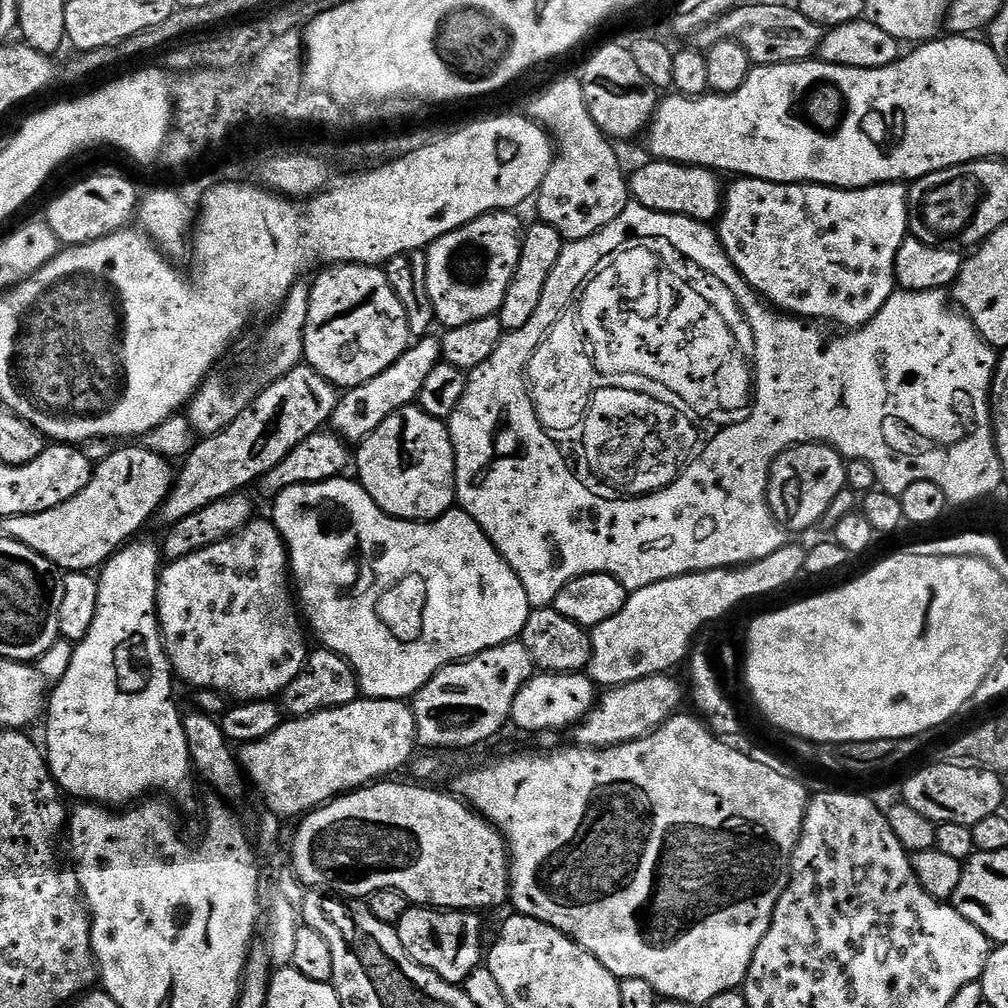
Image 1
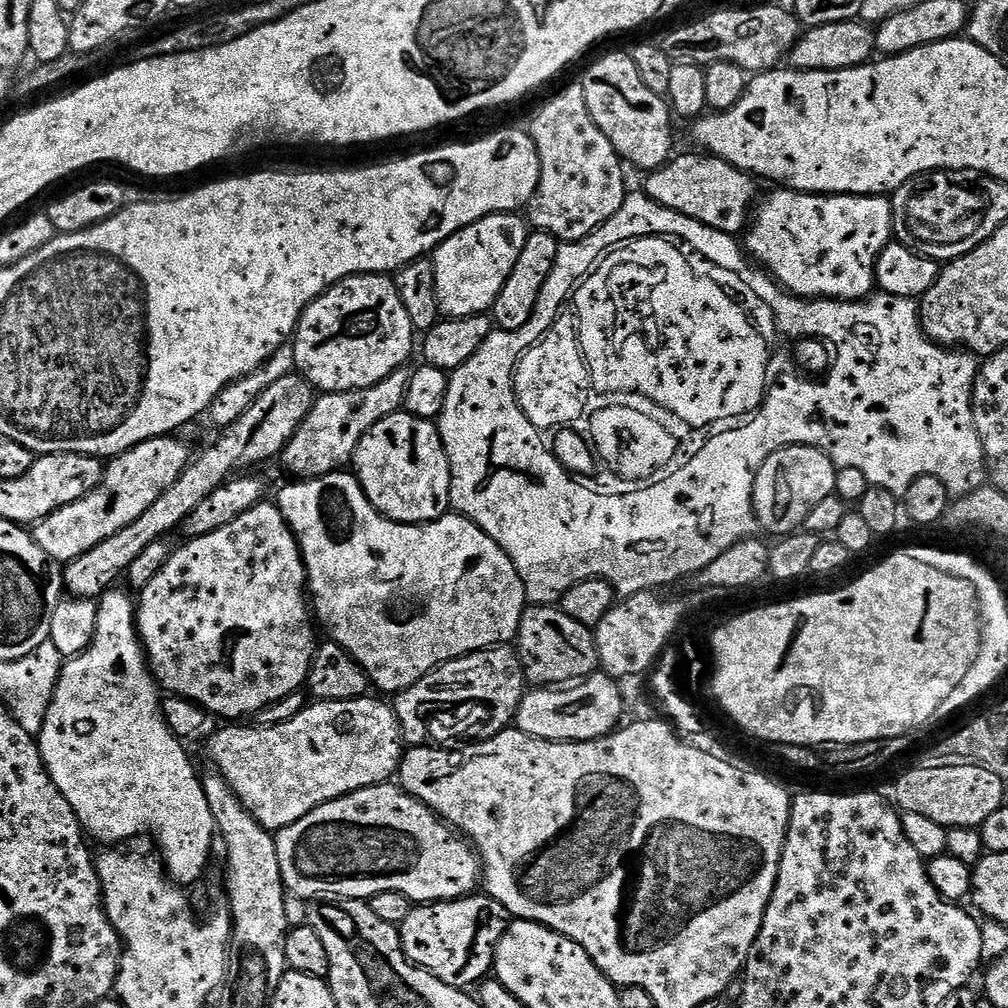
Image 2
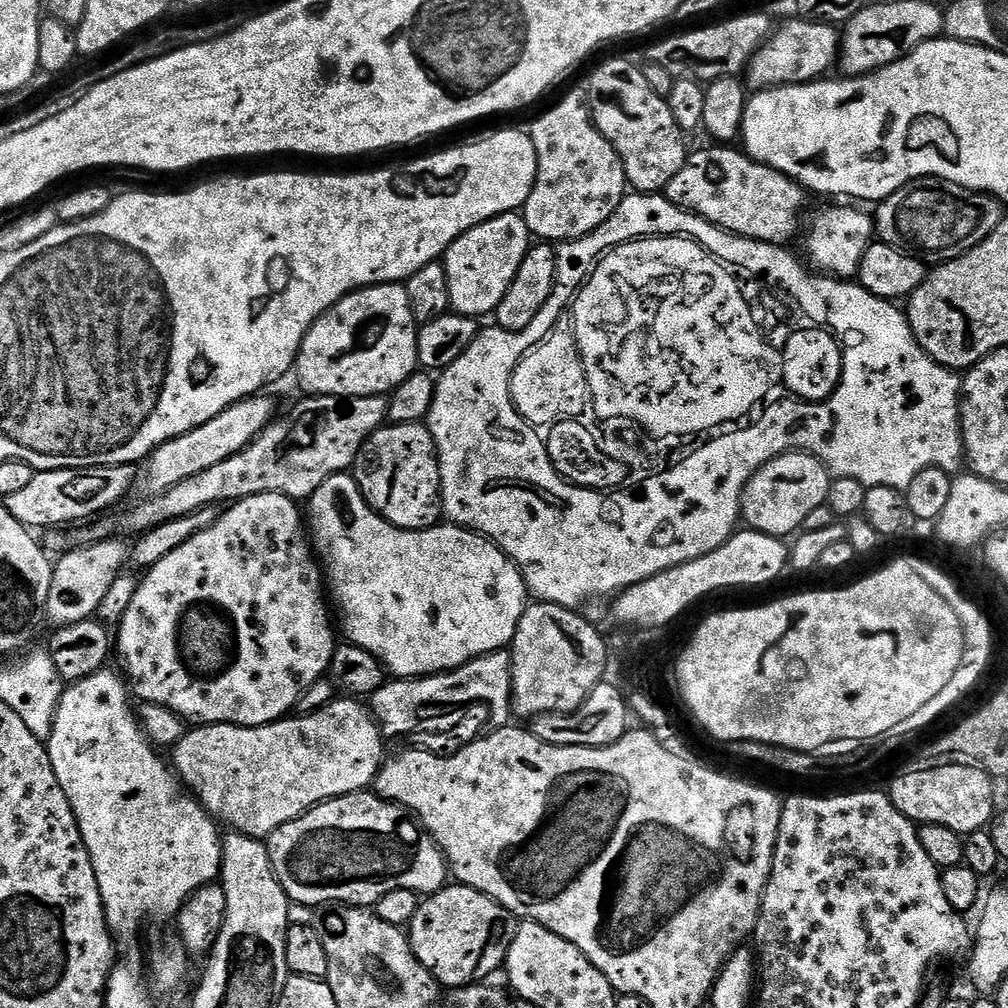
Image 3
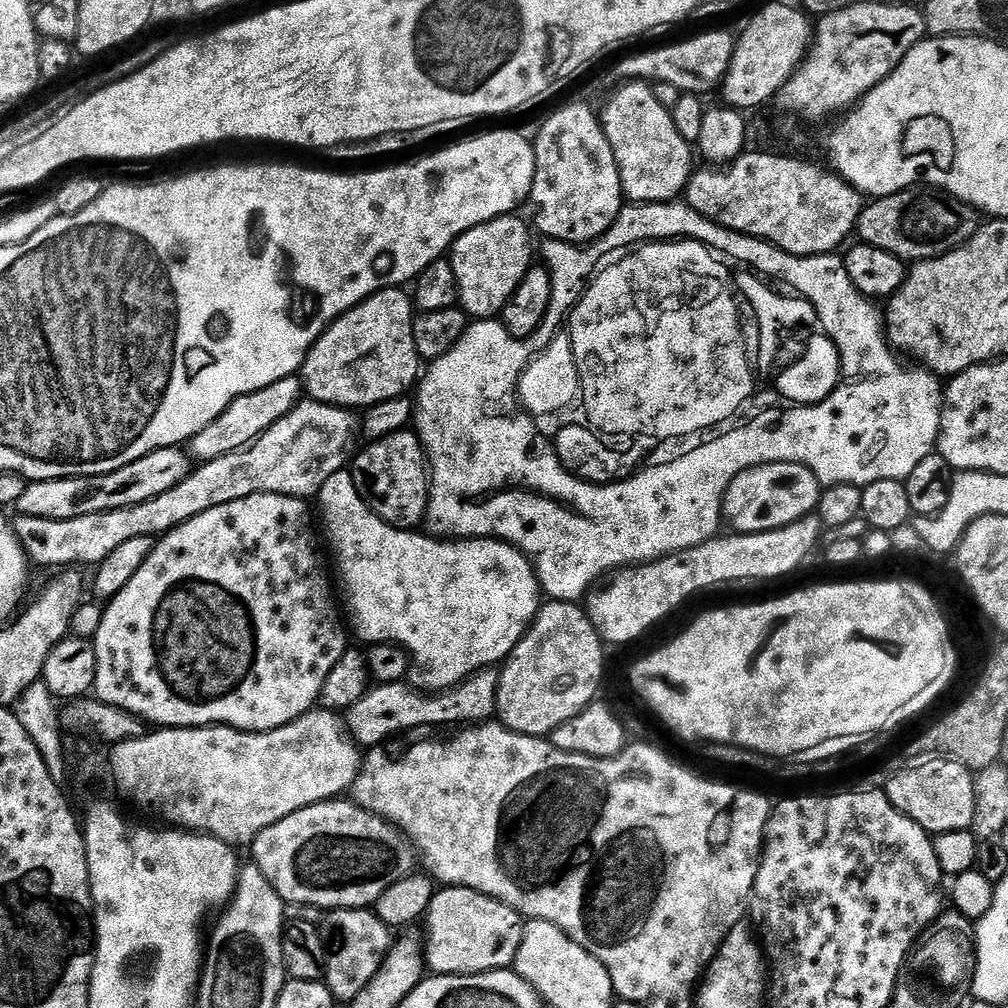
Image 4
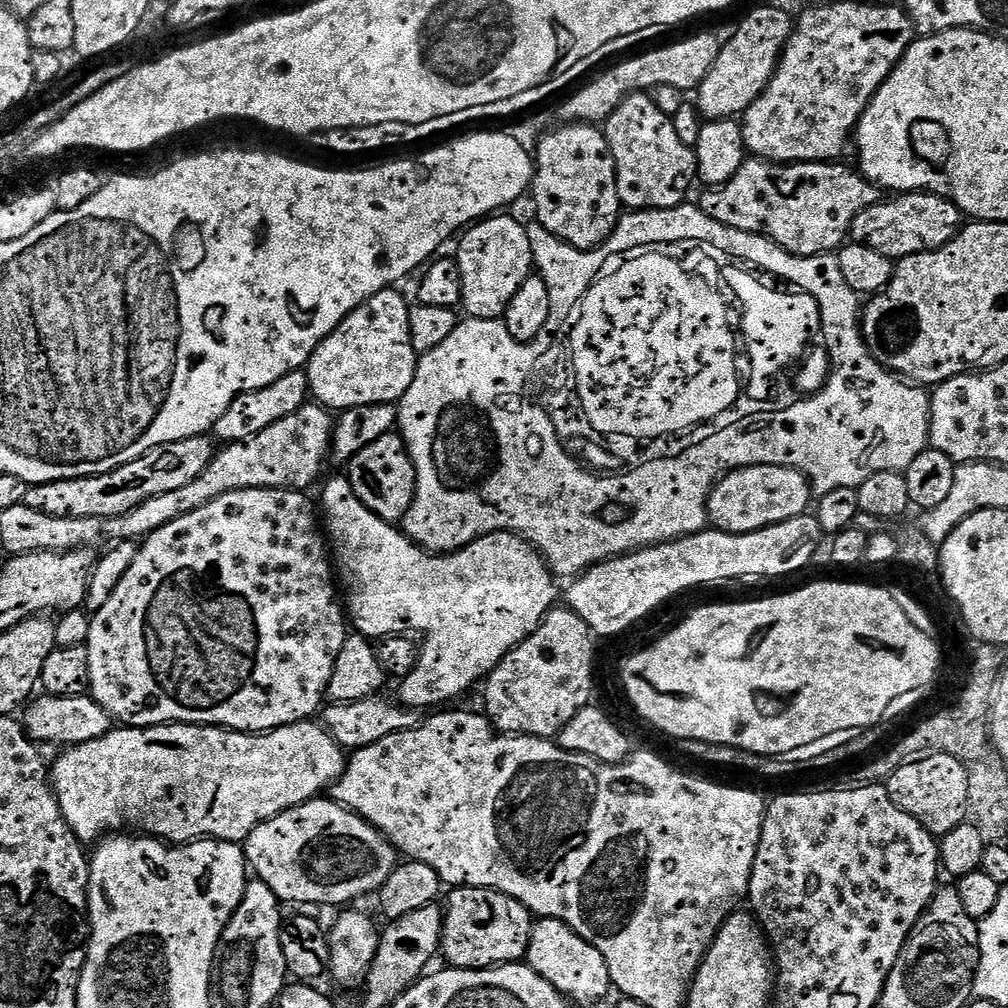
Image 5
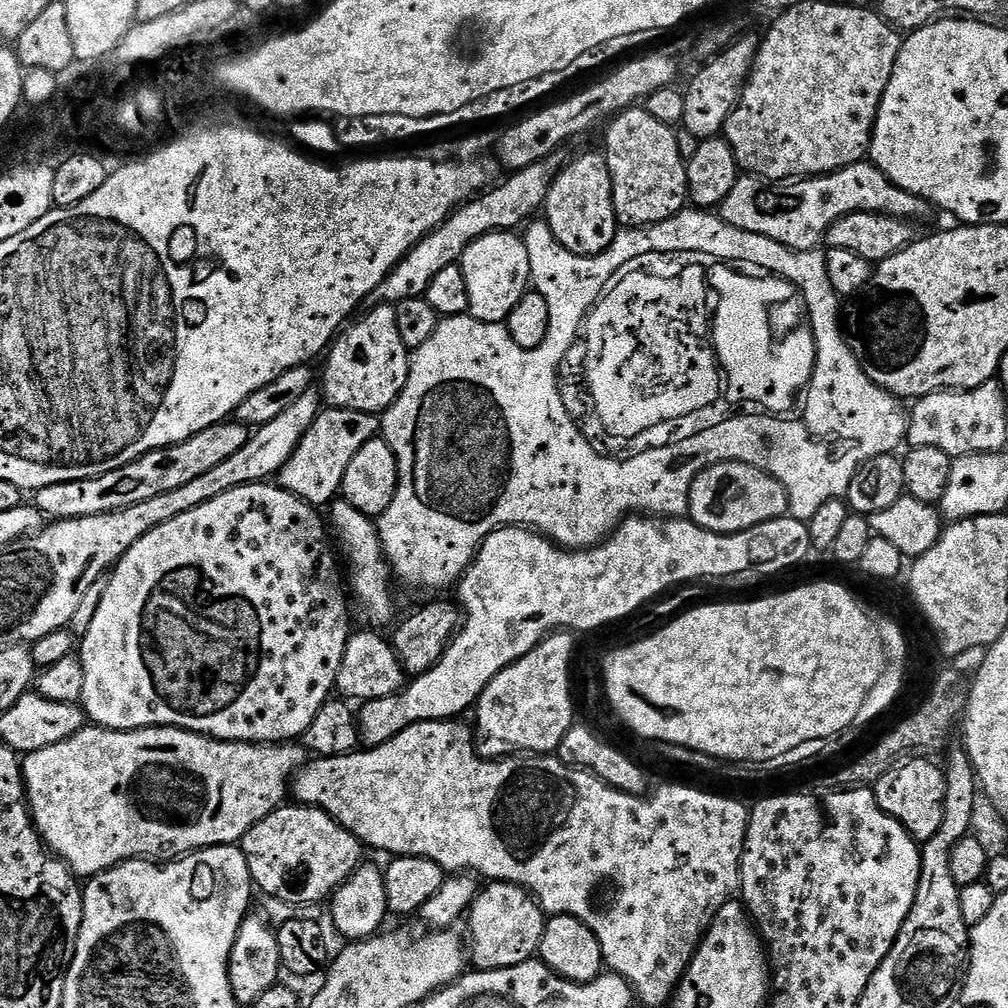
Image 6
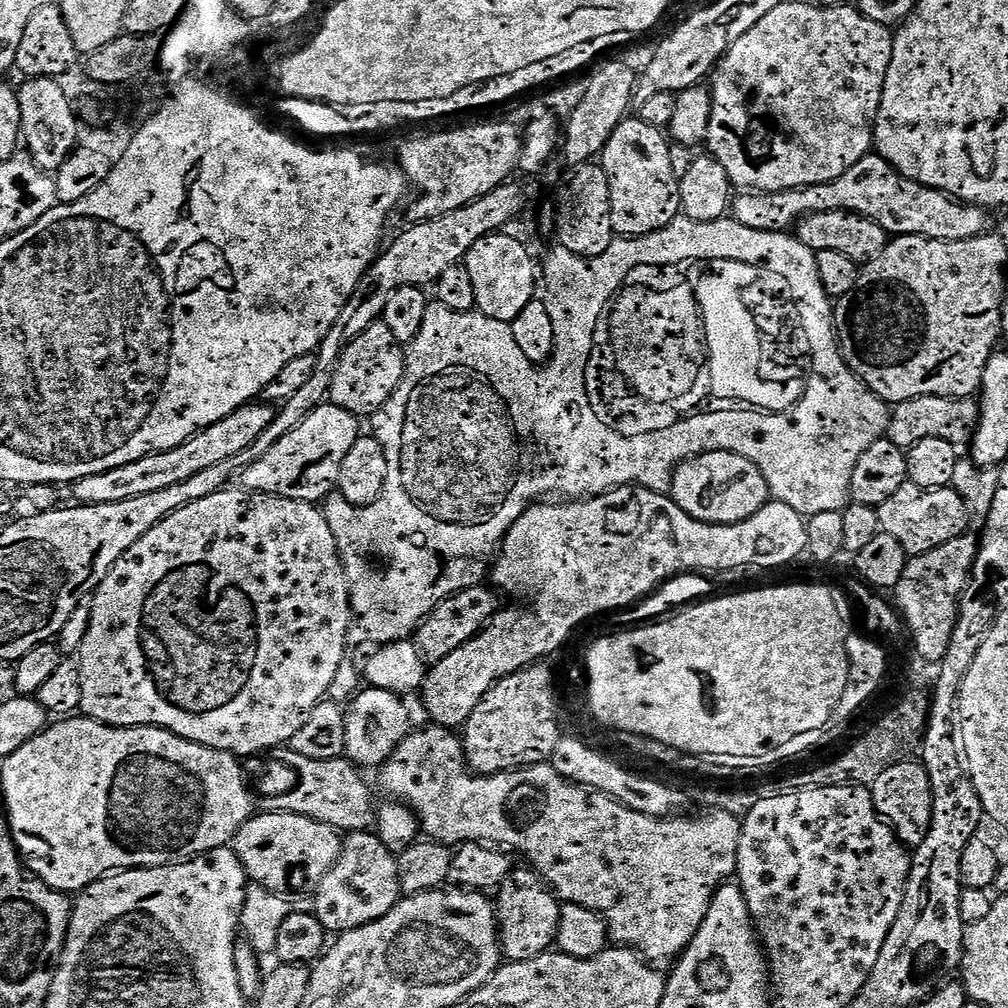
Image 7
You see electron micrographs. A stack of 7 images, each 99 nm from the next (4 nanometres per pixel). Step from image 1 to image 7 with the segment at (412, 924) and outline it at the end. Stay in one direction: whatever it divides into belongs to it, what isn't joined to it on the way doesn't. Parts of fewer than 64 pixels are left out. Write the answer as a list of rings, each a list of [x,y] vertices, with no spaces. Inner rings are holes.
[[[513,867],[494,896],[500,925],[500,947],[509,961],[533,960],[555,945],[560,926],[561,901],[547,880],[531,867]]]

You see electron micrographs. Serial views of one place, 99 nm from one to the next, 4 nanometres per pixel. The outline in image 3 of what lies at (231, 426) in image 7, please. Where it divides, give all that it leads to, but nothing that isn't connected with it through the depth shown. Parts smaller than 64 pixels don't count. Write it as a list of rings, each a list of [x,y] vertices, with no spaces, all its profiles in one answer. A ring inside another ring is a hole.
[[[119,464],[117,468],[63,468],[62,470],[50,470],[49,472],[37,472],[34,478],[30,478],[30,483],[26,485],[21,491],[10,494],[9,496],[3,497],[2,502],[6,507],[8,507],[8,513],[13,516],[20,524],[23,524],[25,528],[29,530],[37,530],[36,528],[44,528],[43,530],[52,530],[57,526],[64,526],[60,524],[72,524],[75,520],[86,520],[90,516],[91,518],[99,517],[102,513],[105,513],[107,510],[113,509],[110,508],[114,504],[118,503],[124,495],[132,488],[132,483],[138,480],[138,472],[135,467],[131,464]]]

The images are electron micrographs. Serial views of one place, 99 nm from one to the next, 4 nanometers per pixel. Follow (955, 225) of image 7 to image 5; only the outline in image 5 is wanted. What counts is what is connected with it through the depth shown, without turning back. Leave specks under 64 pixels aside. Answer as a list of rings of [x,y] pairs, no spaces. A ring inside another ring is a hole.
[[[748,158],[738,174],[730,178],[730,182],[719,188],[708,188],[705,196],[698,200],[698,206],[710,218],[734,230],[758,232],[795,256],[832,254],[849,239],[854,218],[858,218],[862,210],[879,204],[882,199],[881,189],[871,184],[855,167],[852,168],[847,168],[844,162],[777,164],[759,158]]]

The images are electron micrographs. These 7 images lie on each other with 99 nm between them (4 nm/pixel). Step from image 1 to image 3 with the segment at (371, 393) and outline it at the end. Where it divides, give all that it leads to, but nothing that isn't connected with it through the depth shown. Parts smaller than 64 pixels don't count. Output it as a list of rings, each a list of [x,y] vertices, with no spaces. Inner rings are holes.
[[[387,395],[351,398],[308,396],[289,410],[285,420],[273,419],[252,443],[238,454],[228,456],[226,462],[218,462],[218,466],[210,466],[210,470],[202,470],[202,474],[194,474],[194,478],[178,482],[178,486],[149,495],[149,500],[134,505],[125,516],[108,514],[97,519],[93,523],[97,524],[93,526],[92,534],[82,533],[79,543],[110,540],[121,534],[135,538],[154,526],[162,526],[162,522],[182,518],[194,510],[202,510],[211,504],[224,506],[254,494],[282,494],[297,502],[307,501],[314,490],[326,482],[326,478],[351,469],[362,445],[385,423],[388,401]]]

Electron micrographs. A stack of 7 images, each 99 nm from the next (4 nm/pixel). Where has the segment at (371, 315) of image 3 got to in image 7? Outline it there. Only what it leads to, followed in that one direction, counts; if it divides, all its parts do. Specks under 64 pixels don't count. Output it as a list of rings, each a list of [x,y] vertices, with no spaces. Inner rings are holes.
[[[383,322],[371,324],[366,331],[358,334],[358,338],[354,338],[354,342],[350,342],[350,346],[346,346],[338,362],[338,370],[334,370],[334,382],[330,393],[331,403],[337,404],[342,410],[350,410],[355,416],[371,417],[372,413],[388,401],[402,382],[405,359],[405,349],[394,338],[394,334],[390,334],[390,326],[386,326]]]

